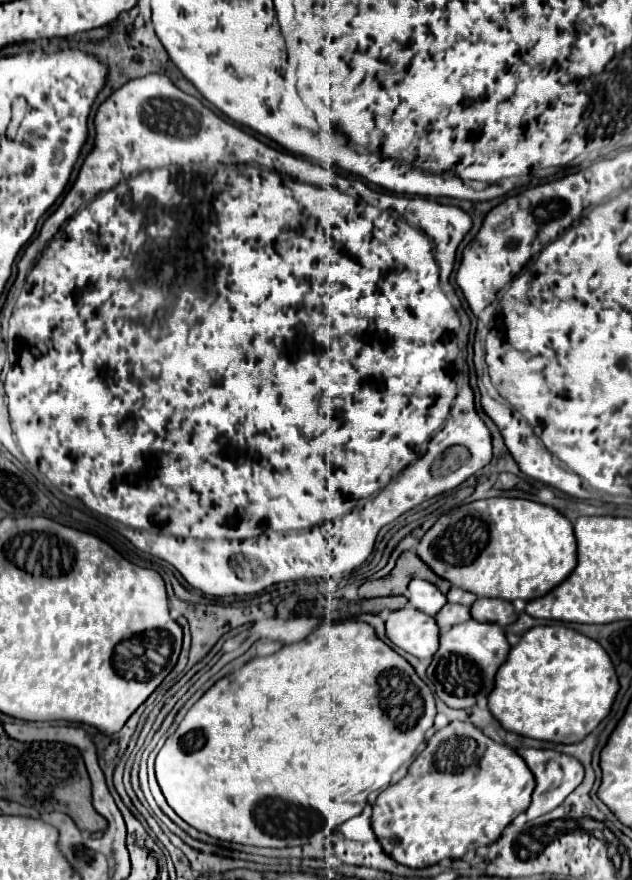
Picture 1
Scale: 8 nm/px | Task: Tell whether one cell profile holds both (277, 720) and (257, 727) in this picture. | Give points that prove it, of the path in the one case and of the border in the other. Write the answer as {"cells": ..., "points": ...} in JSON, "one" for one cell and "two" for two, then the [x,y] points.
{"cells":"one","points":[[266,730]]}

